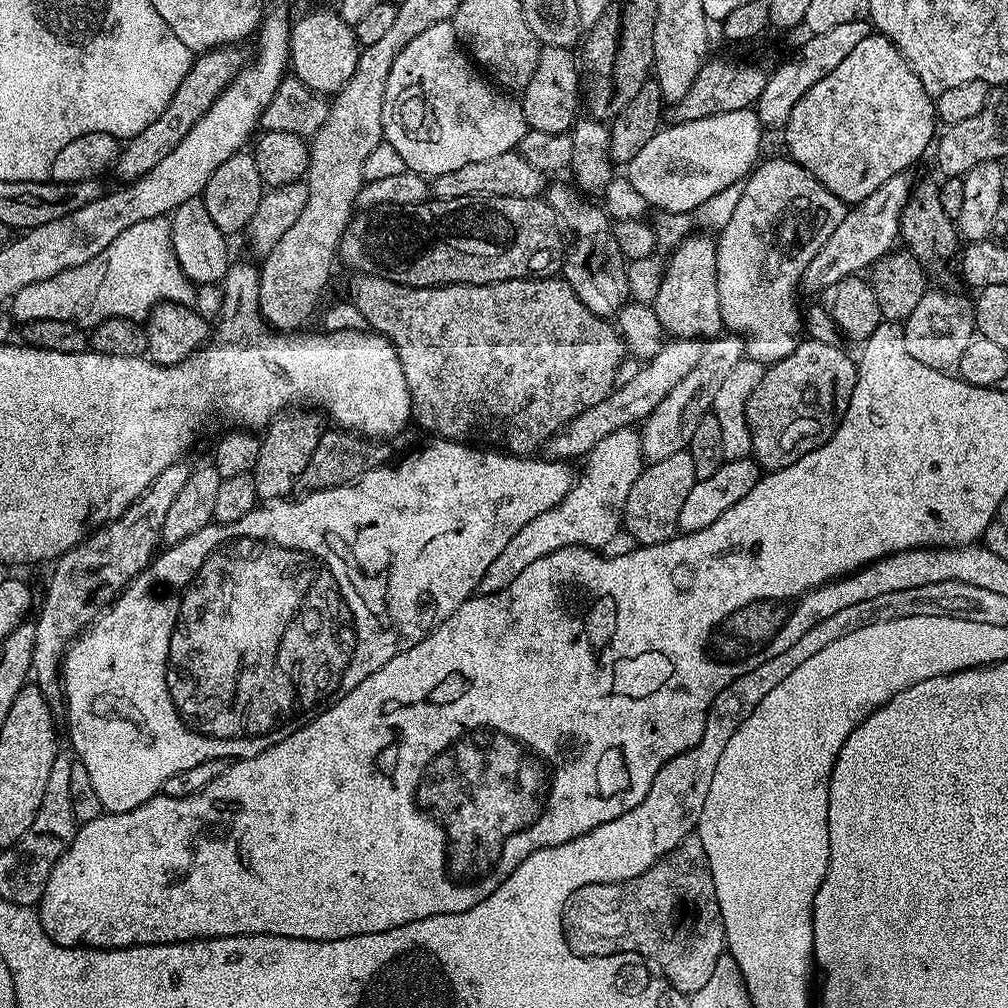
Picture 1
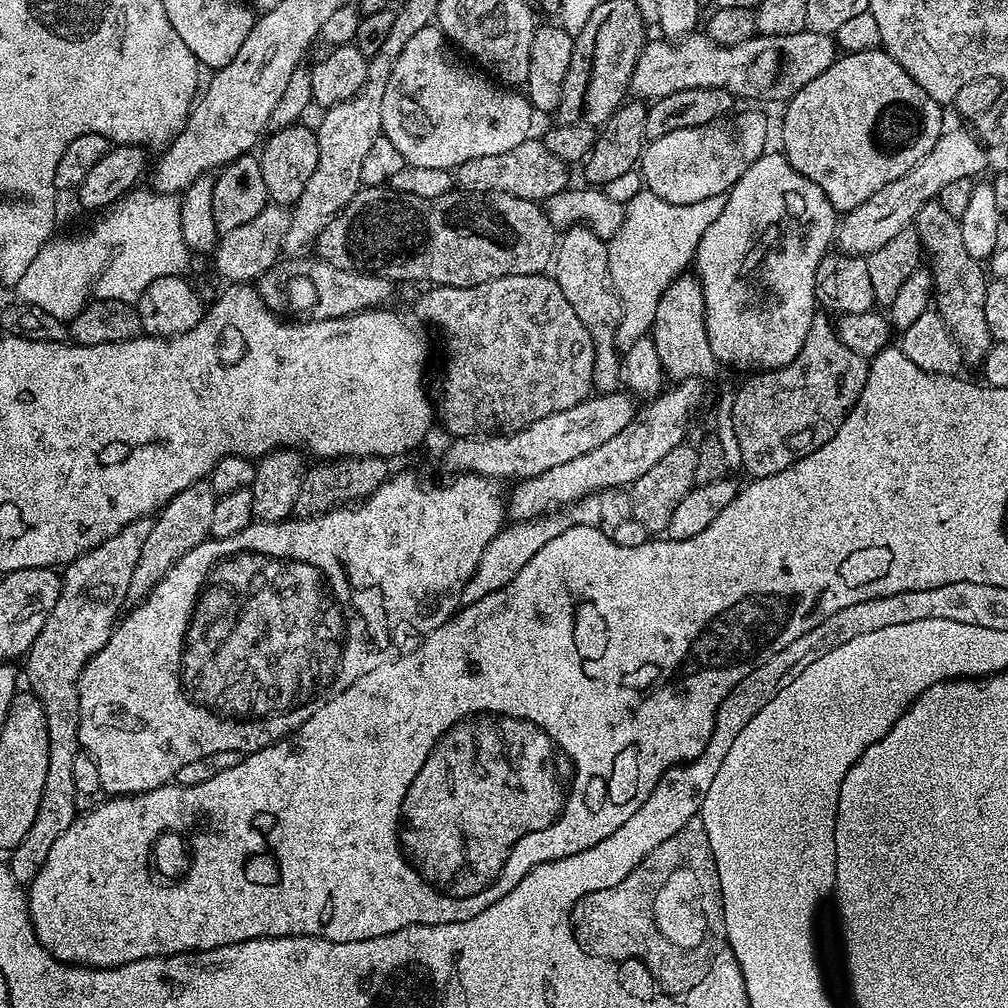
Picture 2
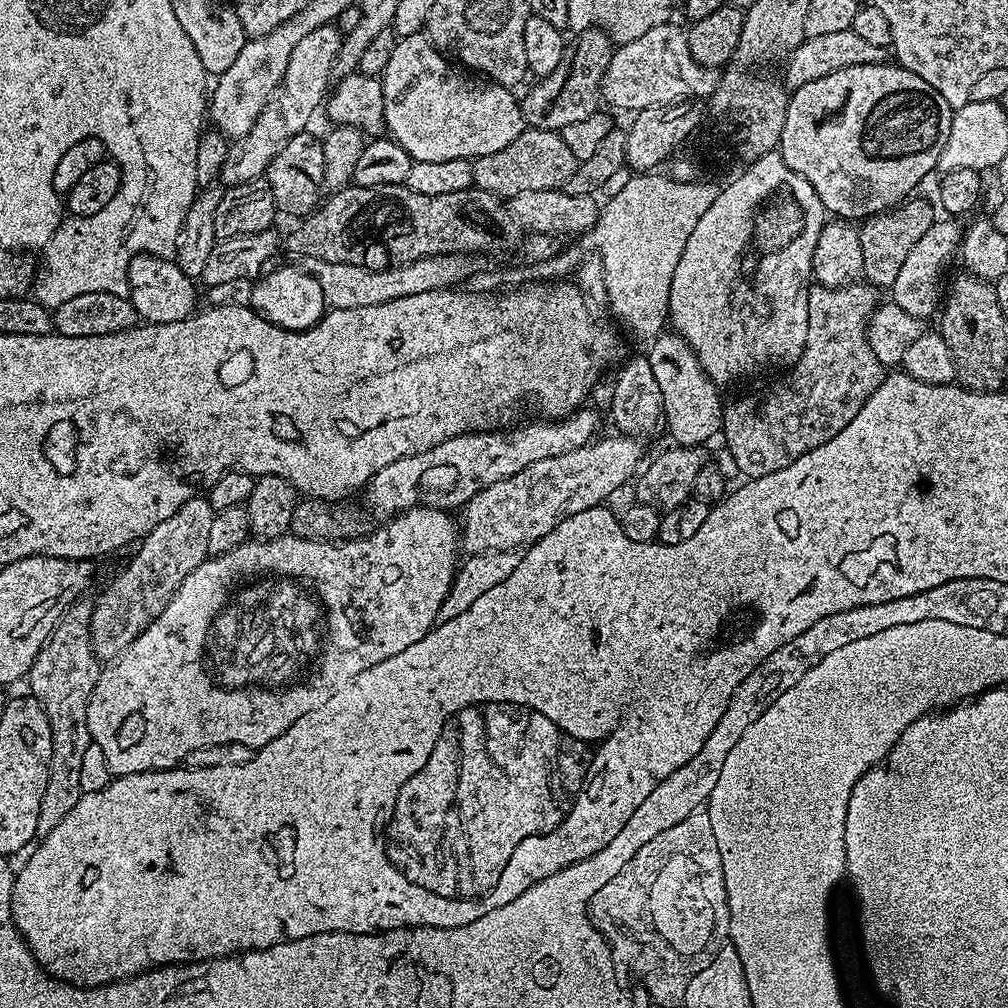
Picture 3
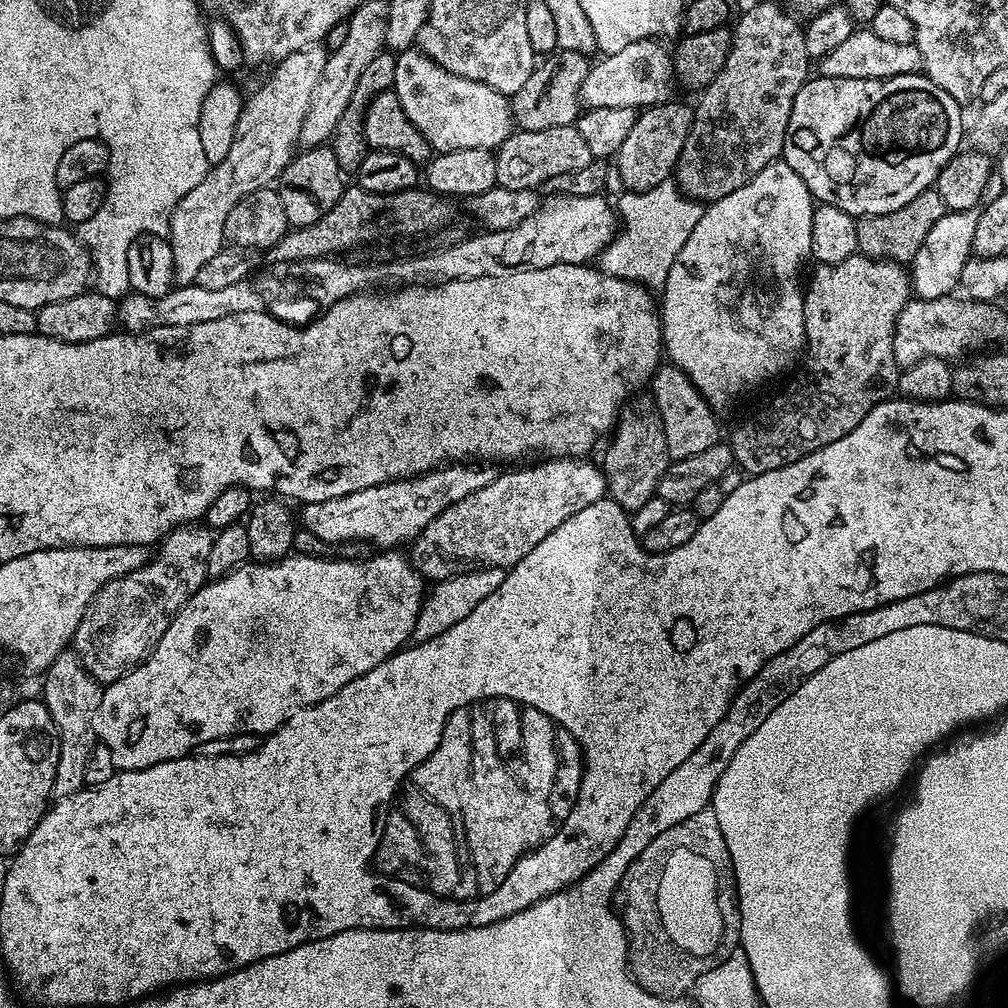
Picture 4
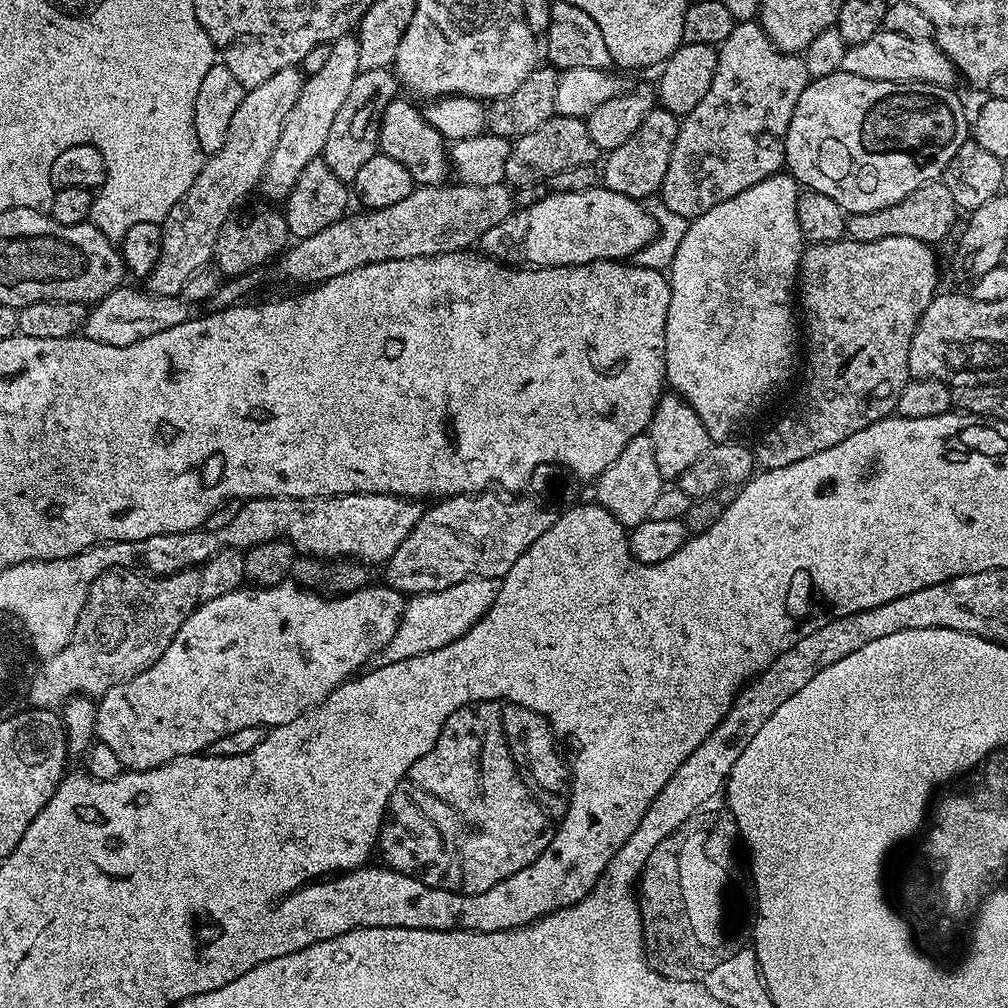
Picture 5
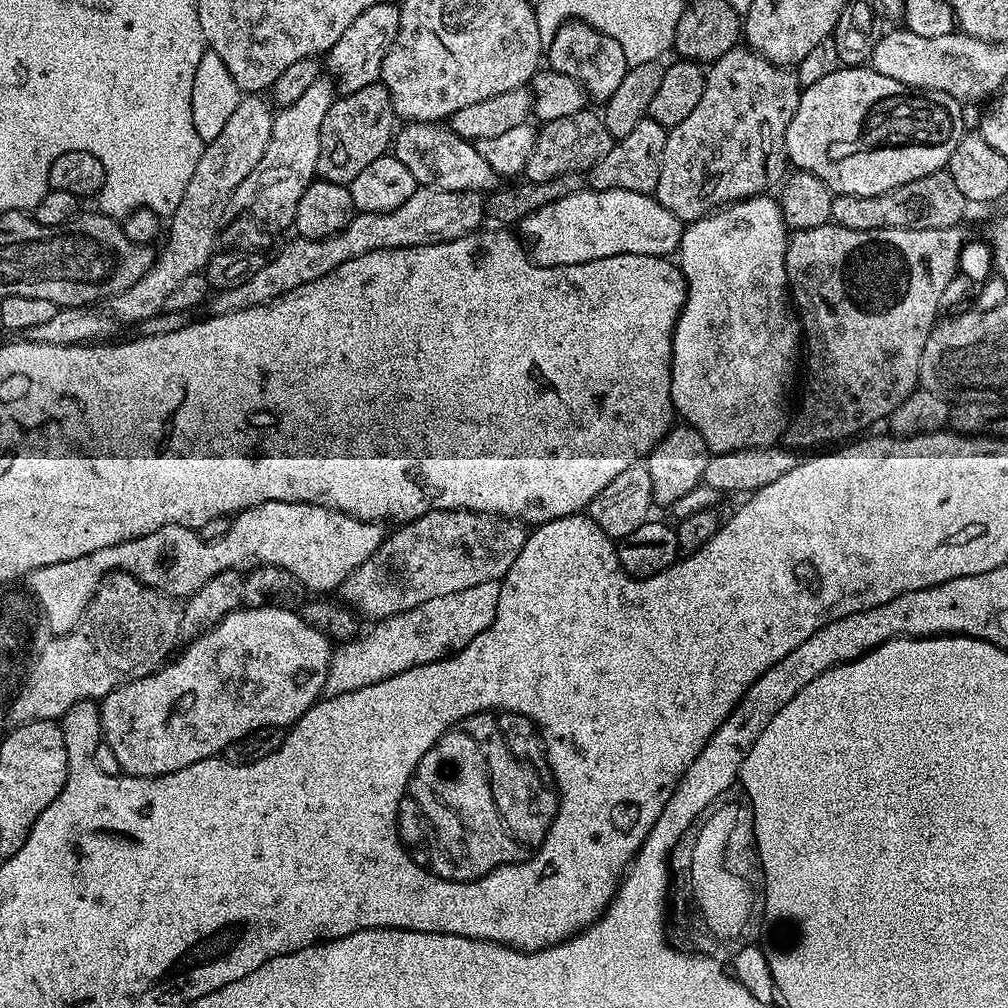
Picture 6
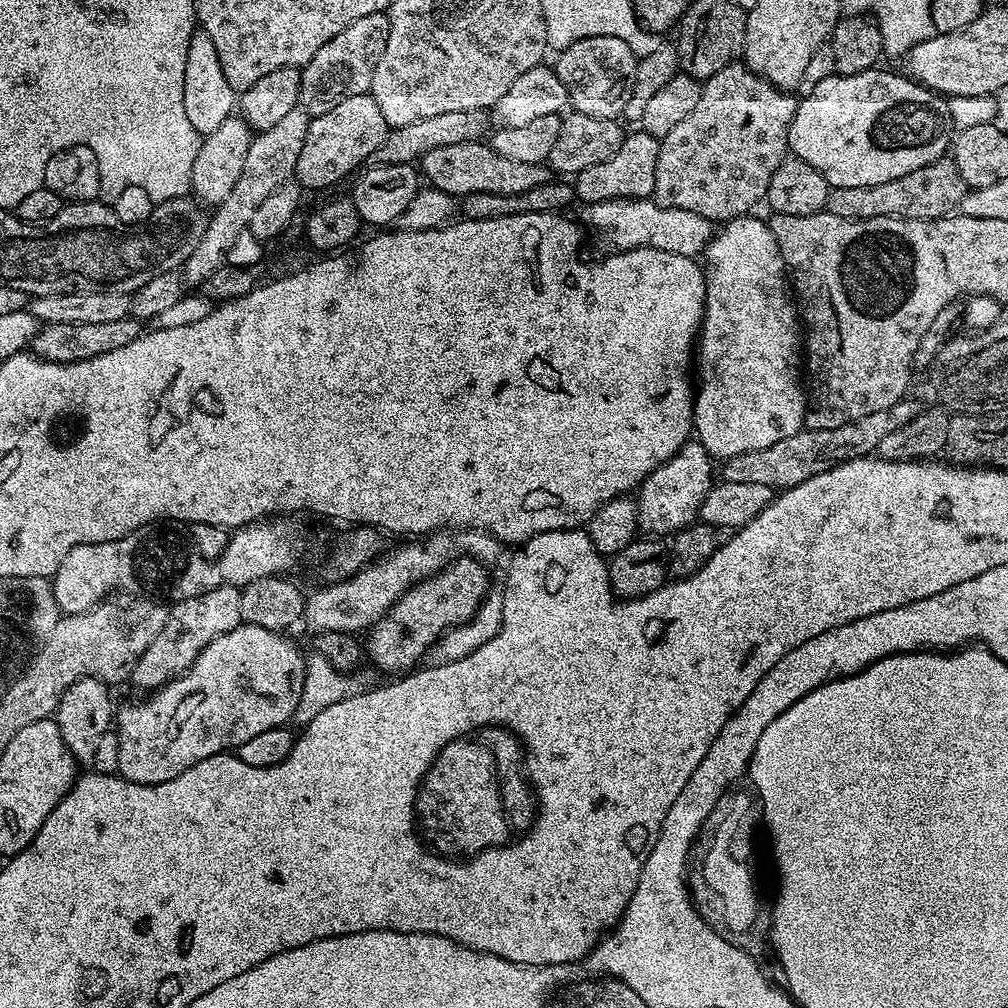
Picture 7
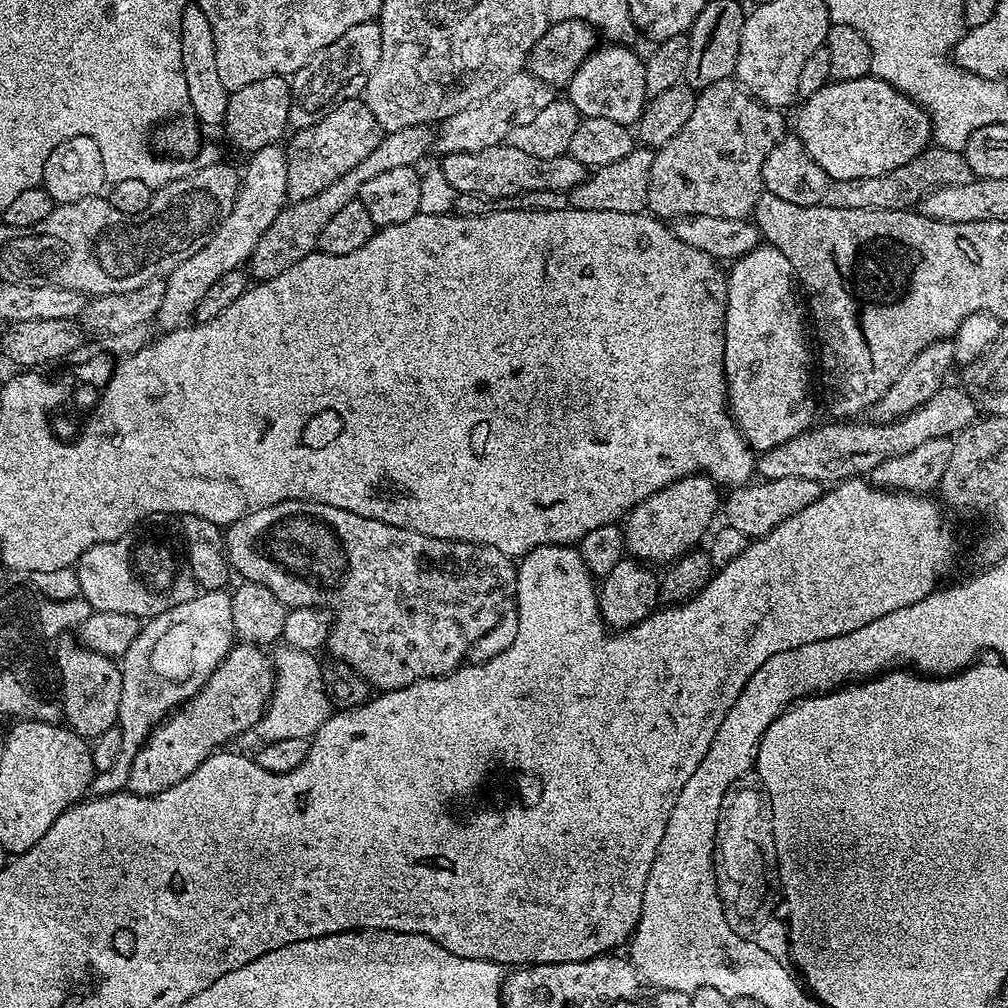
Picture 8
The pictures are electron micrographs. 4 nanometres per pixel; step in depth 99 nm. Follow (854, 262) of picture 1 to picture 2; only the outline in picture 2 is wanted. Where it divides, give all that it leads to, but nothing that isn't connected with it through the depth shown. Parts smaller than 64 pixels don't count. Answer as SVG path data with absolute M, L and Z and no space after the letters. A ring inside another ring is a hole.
M949 127L934 142L934 150L918 162L902 178L882 186L878 194L866 198L862 206L843 213L838 224L838 231L834 237L839 251L850 256L867 257L874 250L886 246L894 234L902 234L904 228L909 227L915 221L918 210L929 202L935 201L940 195L942 186L949 182L955 182L958 178L976 178L988 164L989 153L985 145L978 139L975 131L964 128Z

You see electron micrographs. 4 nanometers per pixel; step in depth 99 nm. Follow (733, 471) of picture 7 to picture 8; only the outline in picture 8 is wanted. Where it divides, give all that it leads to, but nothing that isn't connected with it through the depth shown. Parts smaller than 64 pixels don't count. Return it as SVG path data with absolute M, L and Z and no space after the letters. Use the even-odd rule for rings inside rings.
M945 386L924 405L918 405L912 412L898 420L884 423L828 422L808 429L807 432L782 442L770 450L759 453L755 475L760 480L778 478L810 478L821 482L839 482L853 478L867 477L879 464L898 454L910 454L914 446L930 442L930 438L955 437L957 432L968 428L978 418L978 405L963 387Z

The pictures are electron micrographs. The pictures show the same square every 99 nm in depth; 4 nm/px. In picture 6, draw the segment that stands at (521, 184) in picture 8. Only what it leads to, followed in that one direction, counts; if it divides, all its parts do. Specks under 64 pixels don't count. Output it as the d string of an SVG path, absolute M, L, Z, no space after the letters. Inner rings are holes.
M409 121L397 129L392 143L392 154L398 158L414 178L419 187L430 187L450 191L474 191L487 194L502 184L502 177L478 154L475 143L458 137L445 125L429 121Z

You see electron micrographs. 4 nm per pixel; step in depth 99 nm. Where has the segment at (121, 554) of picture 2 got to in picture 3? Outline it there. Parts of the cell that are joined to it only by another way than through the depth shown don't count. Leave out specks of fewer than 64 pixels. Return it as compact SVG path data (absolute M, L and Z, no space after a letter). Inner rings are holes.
M81 598L64 611L38 658L34 658L34 666L26 677L26 684L32 687L29 688L30 694L42 706L42 710L46 710L52 735L50 774L46 778L46 794L42 794L42 806L38 810L36 834L40 838L50 834L50 830L54 830L54 826L58 826L58 822L62 822L62 818L66 818L66 814L78 806L82 795L78 786L82 754L86 754L88 745L92 743L86 710L96 679L102 671L101 661L90 638L92 606L91 599Z

